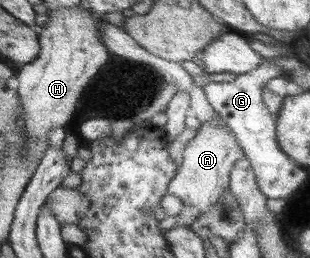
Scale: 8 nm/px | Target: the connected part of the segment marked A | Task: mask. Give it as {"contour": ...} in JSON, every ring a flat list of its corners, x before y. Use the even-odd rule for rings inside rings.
{"contour":[[218,114,212,123,202,123,198,134,188,142,183,152,182,166,177,171,178,176,174,178,174,182,170,181,168,192,177,196,182,203,190,204,198,210,200,216,204,216,210,204,229,190,231,171,236,160,244,157,244,152]]}

